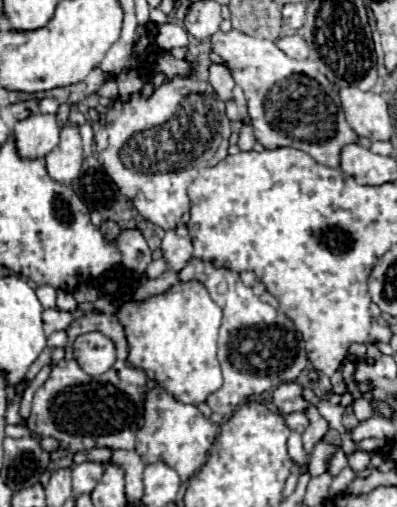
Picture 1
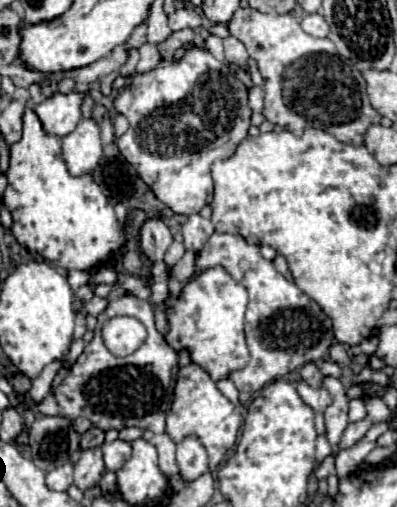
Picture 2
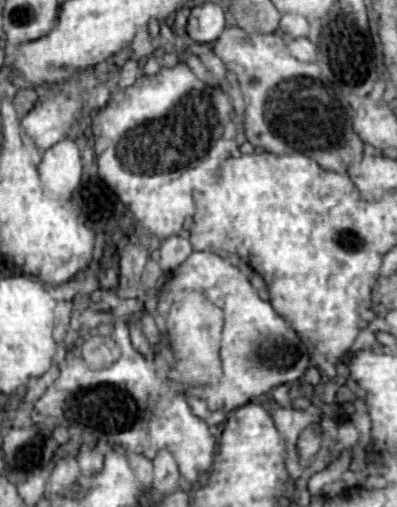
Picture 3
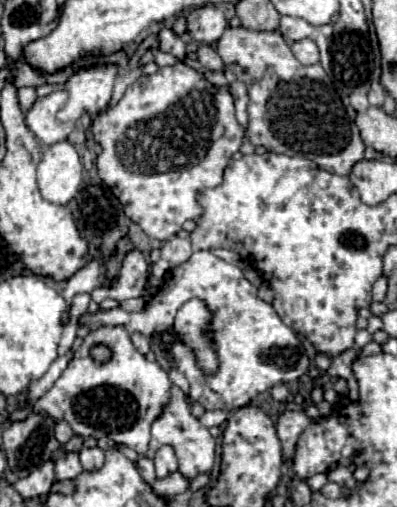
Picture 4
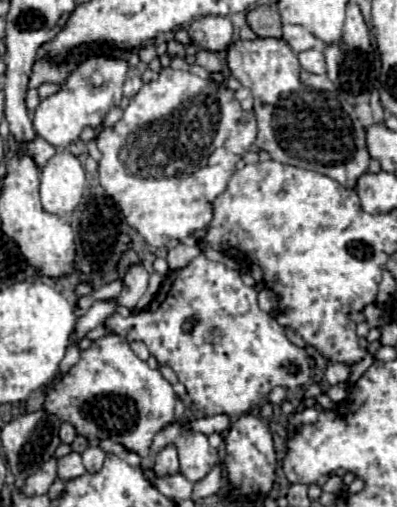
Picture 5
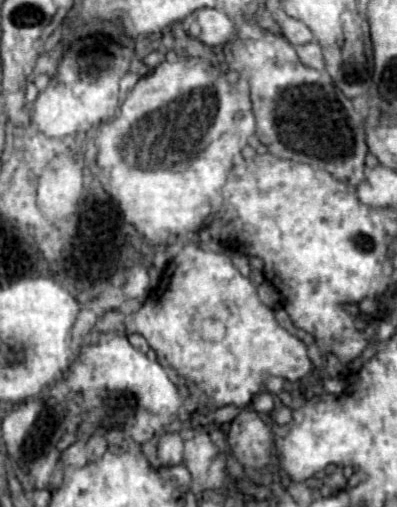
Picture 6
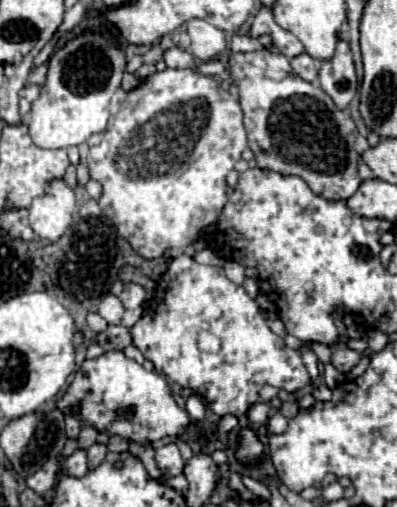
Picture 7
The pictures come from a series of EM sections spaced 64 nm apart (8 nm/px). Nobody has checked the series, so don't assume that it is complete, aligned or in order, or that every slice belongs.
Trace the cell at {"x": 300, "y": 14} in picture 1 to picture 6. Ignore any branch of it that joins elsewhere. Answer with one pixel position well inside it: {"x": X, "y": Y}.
{"x": 297, "y": 33}

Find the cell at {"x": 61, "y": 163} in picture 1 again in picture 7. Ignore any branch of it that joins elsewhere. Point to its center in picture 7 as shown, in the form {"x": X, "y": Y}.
{"x": 51, "y": 214}

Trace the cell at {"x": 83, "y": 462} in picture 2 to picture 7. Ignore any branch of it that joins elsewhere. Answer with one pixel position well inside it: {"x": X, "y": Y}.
{"x": 77, "y": 466}

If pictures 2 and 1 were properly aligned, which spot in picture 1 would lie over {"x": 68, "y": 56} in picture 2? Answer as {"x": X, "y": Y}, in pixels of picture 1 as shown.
{"x": 51, "y": 72}

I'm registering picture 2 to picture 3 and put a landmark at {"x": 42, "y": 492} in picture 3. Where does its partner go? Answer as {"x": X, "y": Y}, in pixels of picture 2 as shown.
{"x": 71, "y": 476}

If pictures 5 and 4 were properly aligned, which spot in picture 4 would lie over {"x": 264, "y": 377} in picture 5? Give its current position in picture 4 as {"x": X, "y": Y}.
{"x": 264, "y": 370}

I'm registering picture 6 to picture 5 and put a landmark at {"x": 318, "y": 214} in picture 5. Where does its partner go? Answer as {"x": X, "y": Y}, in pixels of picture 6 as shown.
{"x": 316, "y": 206}

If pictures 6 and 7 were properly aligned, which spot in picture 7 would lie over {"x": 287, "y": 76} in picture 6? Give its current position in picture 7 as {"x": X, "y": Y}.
{"x": 278, "y": 86}

